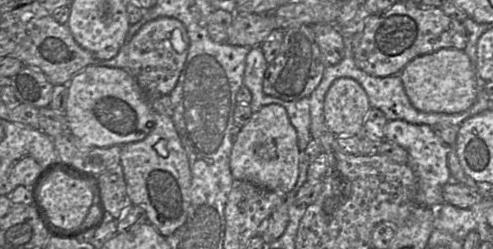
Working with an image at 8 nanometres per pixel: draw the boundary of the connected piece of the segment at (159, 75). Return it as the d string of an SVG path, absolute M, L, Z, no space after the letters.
M172 17L151 20L133 36L129 43L127 70L150 102L169 95L176 86L187 58L189 42L184 24Z

